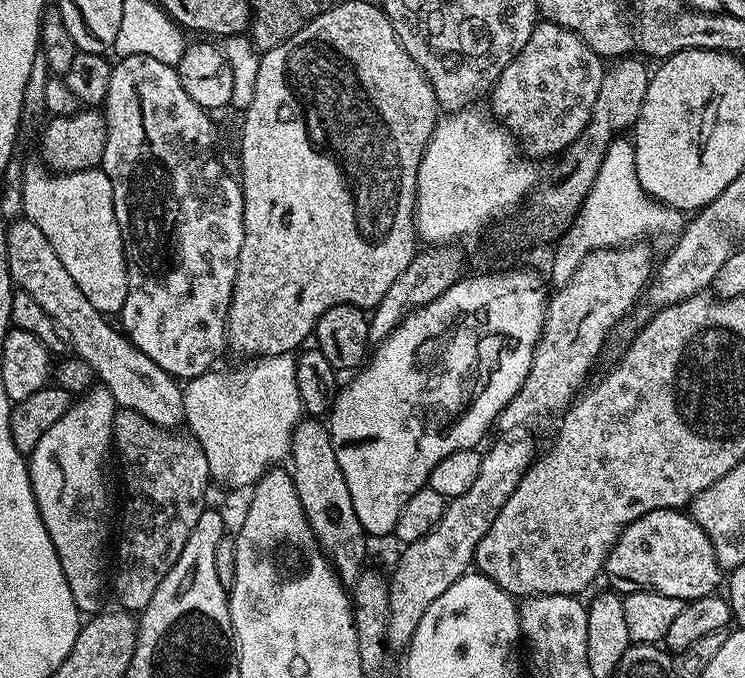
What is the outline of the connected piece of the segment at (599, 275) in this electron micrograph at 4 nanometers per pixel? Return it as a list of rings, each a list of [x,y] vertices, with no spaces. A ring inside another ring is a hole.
[[[633,242],[619,248],[603,248],[602,250],[594,250],[590,254],[586,254],[586,258],[582,258],[582,264],[578,266],[578,270],[574,270],[574,275],[570,278],[570,282],[559,285],[559,287],[555,289],[556,293],[553,291],[551,295],[549,295],[548,307],[544,309],[544,325],[542,326],[542,334],[540,335],[539,342],[536,343],[534,358],[532,359],[532,365],[530,366],[530,374],[526,374],[526,382],[522,382],[522,386],[518,390],[518,394],[514,394],[514,398],[511,402],[504,407],[504,413],[501,414],[499,419],[499,423],[501,425],[505,424],[508,428],[516,428],[519,424],[532,424],[535,420],[542,419],[543,416],[556,416],[555,418],[560,418],[568,411],[570,405],[577,399],[578,393],[581,391],[580,383],[587,378],[588,371],[591,370],[592,366],[596,362],[596,359],[599,358],[600,351],[603,350],[604,343],[607,342],[608,335],[612,332],[612,327],[614,327],[615,324],[631,310],[632,303],[634,303],[639,296],[641,299],[642,293],[645,291],[646,281],[649,279],[649,276],[654,270],[654,260],[652,264],[653,249],[651,247],[648,249],[644,244],[647,243]]]

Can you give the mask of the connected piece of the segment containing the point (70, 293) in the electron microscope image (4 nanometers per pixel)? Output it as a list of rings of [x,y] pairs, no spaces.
[[[27,218],[13,220],[7,225],[8,234],[8,273],[12,275],[13,285],[19,291],[30,294],[42,310],[54,318],[57,328],[64,333],[71,351],[90,364],[95,379],[106,389],[107,395],[120,408],[129,408],[142,418],[150,418],[163,428],[173,430],[181,427],[184,420],[183,394],[175,376],[171,376],[158,362],[150,362],[138,346],[131,344],[123,331],[112,324],[105,313],[90,306],[90,298],[78,290],[74,278],[70,278],[66,266],[62,266],[54,246],[46,242],[46,234],[34,226]]]

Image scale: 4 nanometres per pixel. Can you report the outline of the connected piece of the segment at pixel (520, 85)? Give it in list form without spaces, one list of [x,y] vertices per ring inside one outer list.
[[[537,23],[526,46],[522,46],[515,60],[508,63],[492,85],[490,111],[512,132],[529,157],[555,157],[586,130],[605,67],[602,57],[594,54],[578,34],[557,24]]]

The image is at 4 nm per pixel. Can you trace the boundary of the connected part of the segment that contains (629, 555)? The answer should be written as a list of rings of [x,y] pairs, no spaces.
[[[663,508],[662,510],[650,510],[650,514],[642,514],[642,518],[638,518],[634,522],[630,522],[626,527],[620,529],[620,536],[614,542],[614,546],[610,550],[608,555],[608,562],[606,565],[606,576],[612,579],[611,587],[615,589],[617,593],[627,594],[629,592],[641,592],[642,590],[650,590],[651,592],[657,592],[658,594],[670,594],[670,598],[678,598],[685,602],[690,600],[697,600],[703,596],[713,595],[717,591],[716,588],[721,587],[722,569],[718,558],[714,554],[714,546],[710,546],[710,538],[706,538],[706,530],[702,530],[702,526],[698,526],[698,522],[692,520],[691,515],[687,511],[677,510],[674,508]]]

